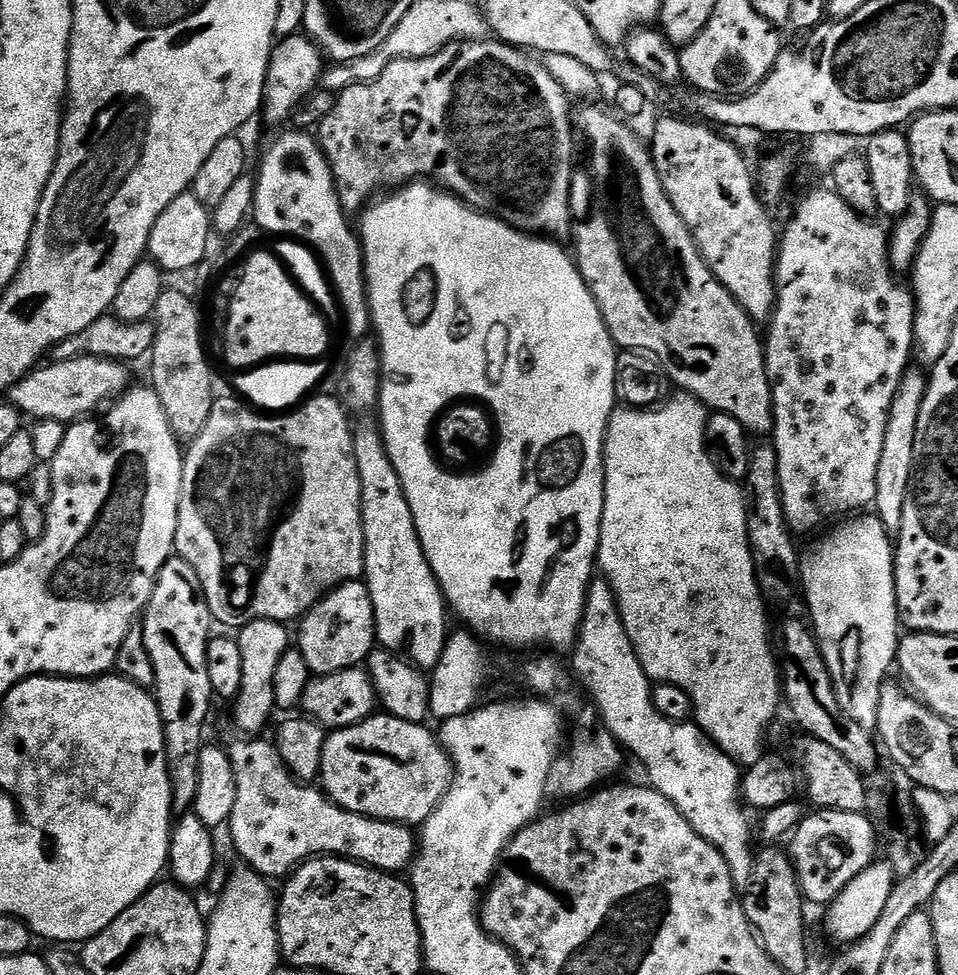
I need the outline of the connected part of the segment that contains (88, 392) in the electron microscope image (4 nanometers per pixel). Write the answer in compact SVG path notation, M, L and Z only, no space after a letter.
M80 356L77 360L48 362L29 372L19 384L12 385L10 403L13 408L20 409L25 417L75 422L95 413L92 411L103 400L111 401L129 387L128 372L124 368L127 367L121 361L103 360L97 356Z

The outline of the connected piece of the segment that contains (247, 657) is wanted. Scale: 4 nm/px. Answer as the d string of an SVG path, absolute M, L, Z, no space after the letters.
M255 620L239 629L238 639L242 650L242 686L236 699L231 701L232 720L244 734L260 734L264 723L271 718L276 708L274 698L274 670L282 660L282 654L290 651L288 631L285 625L273 620Z

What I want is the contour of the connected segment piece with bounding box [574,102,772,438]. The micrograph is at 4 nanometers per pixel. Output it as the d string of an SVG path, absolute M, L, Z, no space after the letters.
M592 102L585 103L580 108L577 107L574 112L575 131L577 133L584 132L584 140L588 143L588 152L592 155L593 162L596 163L592 168L592 176L598 183L604 184L604 189L597 194L596 201L592 204L592 213L577 228L575 225L576 252L574 251L574 259L576 266L582 274L594 302L598 302L598 310L602 314L608 332L612 335L612 340L616 345L624 350L643 352L651 356L660 365L663 375L667 379L669 376L687 395L695 396L696 399L701 400L712 412L730 414L744 427L745 432L753 437L767 437L772 431L772 387L768 381L768 371L764 365L764 346L761 333L756 333L757 325L746 314L746 310L742 310L742 306L738 306L738 302L730 294L730 290L726 290L726 286L722 286L722 282L718 282L716 275L708 269L708 263L704 261L702 254L692 241L692 229L687 228L682 222L678 210L674 210L674 206L658 178L658 170L652 161L649 145L645 141L643 144L623 123L627 124L615 111L609 110L607 112L604 108L595 108Z

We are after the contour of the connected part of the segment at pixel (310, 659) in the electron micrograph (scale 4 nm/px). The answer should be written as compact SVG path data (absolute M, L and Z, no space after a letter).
M341 584L319 600L308 615L299 621L298 627L298 651L306 658L309 673L325 676L343 668L363 665L377 643L374 606L370 602L367 584Z

